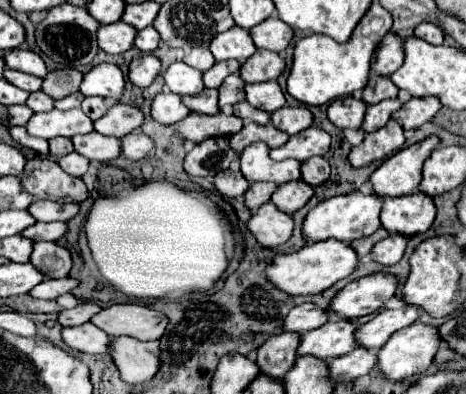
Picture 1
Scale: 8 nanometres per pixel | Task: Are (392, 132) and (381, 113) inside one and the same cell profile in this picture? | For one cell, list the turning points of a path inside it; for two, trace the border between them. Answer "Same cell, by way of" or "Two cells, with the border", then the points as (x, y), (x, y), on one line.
Two cells, with the border (365, 132), (373, 132), (377, 131), (377, 129), (381, 129), (381, 127), (385, 127), (385, 125), (387, 125), (387, 123), (392, 118)

